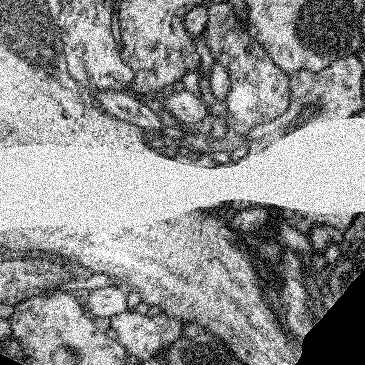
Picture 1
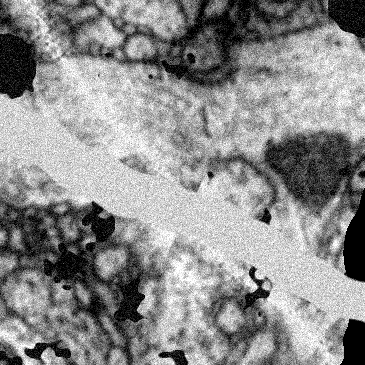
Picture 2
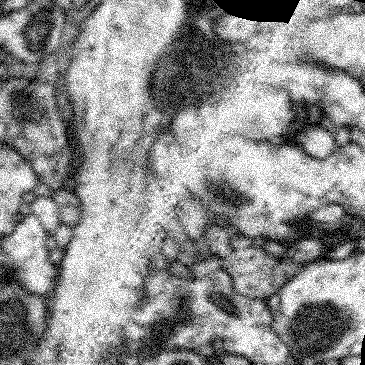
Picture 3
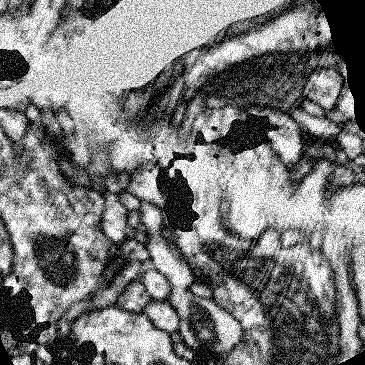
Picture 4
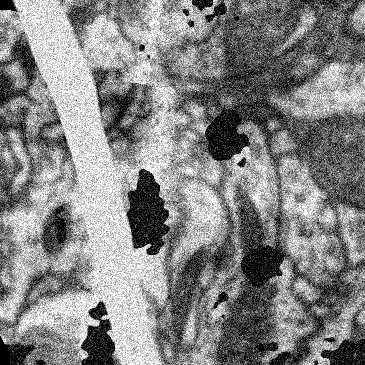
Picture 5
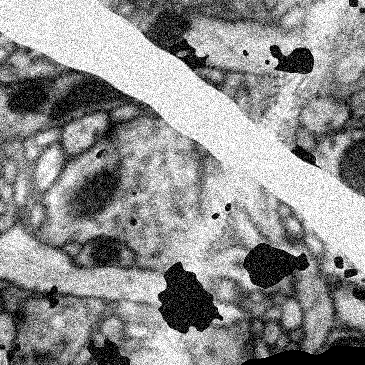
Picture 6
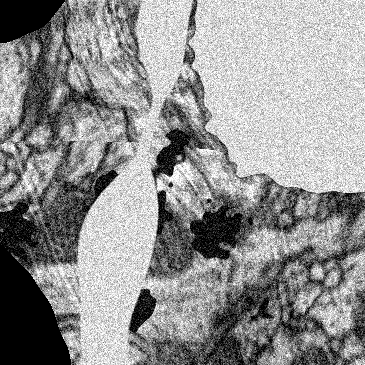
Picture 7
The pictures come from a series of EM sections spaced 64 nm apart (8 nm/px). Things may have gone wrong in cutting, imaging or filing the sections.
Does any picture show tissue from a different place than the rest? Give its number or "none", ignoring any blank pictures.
6

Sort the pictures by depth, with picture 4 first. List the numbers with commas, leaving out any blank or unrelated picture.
4, 5, 7, 3, 1, 2

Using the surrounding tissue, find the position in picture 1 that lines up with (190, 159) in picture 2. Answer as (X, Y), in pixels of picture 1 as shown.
(97, 111)

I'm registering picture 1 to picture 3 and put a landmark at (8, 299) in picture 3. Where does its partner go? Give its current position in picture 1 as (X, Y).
(187, 360)

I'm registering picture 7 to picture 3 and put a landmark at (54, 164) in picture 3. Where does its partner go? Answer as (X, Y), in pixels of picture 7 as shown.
(256, 328)

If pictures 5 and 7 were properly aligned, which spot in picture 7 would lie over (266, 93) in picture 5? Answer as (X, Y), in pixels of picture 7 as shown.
(233, 280)

